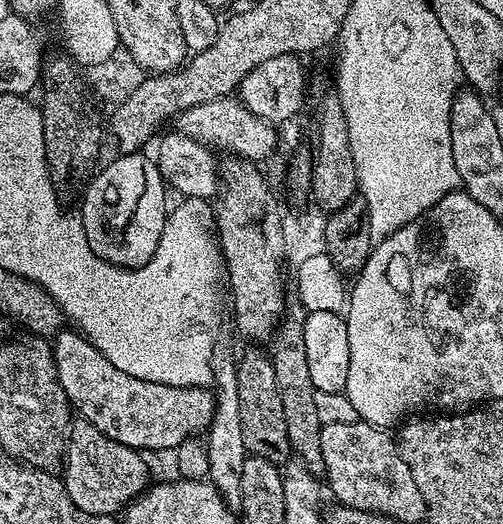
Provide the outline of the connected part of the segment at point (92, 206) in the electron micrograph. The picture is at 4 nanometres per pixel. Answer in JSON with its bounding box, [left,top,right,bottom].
[78,164,164,268]

